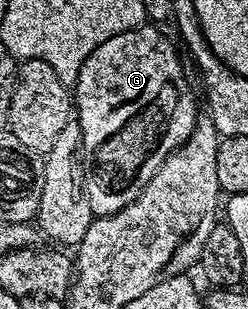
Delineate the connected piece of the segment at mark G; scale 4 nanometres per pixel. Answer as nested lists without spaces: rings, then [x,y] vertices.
[[[144,22],[133,30],[125,30],[125,34],[117,34],[109,38],[109,42],[101,42],[89,58],[85,58],[85,66],[81,66],[81,74],[77,74],[77,83],[73,85],[73,112],[81,126],[81,138],[83,139],[83,184],[87,187],[87,197],[89,206],[95,216],[108,216],[133,202],[145,190],[149,178],[159,172],[160,166],[169,158],[171,153],[183,144],[191,131],[195,128],[196,120],[200,119],[201,108],[195,105],[195,92],[191,89],[191,84],[187,81],[187,72],[183,69],[183,60],[179,57],[179,52],[175,49],[175,44],[162,32],[162,27],[151,22]]]

